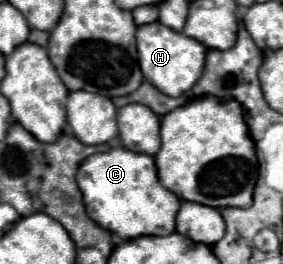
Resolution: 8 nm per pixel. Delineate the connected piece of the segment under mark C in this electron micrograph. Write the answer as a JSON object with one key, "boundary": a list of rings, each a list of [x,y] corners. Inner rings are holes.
{"boundary":[[[124,147],[94,153],[82,161],[76,173],[76,183],[82,191],[88,217],[102,229],[118,233],[124,241],[142,235],[170,235],[176,229],[174,219],[180,209],[180,199],[160,185],[154,157],[146,153],[132,153]]]}

